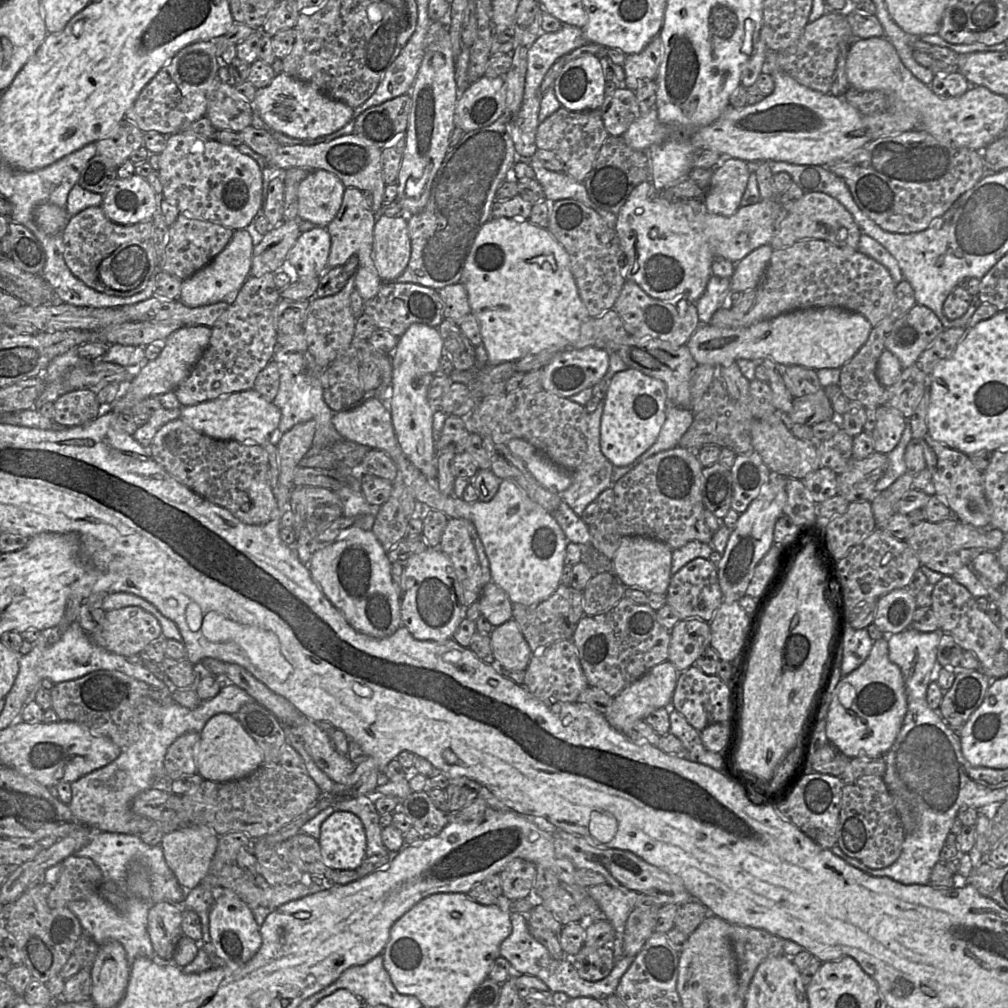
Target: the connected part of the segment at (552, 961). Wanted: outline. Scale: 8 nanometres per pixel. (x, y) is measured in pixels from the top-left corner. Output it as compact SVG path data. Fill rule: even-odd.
M512 913L510 915L512 931L511 934L500 945L500 956L508 960L512 966L513 973L517 975L532 975L542 980L551 992L563 992L570 998L591 997L597 1000L605 999L615 994L615 990L633 962L632 956L624 956L616 962L611 973L604 979L596 982L581 978L576 971L571 959L555 959L548 950L540 944L530 933L529 924L525 914Z

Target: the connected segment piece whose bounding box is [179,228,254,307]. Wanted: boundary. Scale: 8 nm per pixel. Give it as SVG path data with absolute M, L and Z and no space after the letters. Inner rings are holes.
M247 229L234 230L226 247L201 270L182 281L179 300L189 307L199 307L230 300L250 274L254 241Z

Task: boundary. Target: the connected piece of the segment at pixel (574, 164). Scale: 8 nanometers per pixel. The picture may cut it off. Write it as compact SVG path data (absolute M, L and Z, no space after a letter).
M561 107L540 122L536 134L536 145L538 149L549 150L558 155L564 163L564 173L578 182L583 182L608 136L609 133L599 109L570 111Z

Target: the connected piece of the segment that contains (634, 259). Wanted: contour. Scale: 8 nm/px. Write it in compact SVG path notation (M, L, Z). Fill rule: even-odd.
M650 181L642 182L631 191L619 210L615 231L625 256L622 268L626 280L635 282L653 298L668 301L685 297L696 304L704 293L709 279L714 275L711 268L713 260L716 257L724 257L732 263L737 263L753 250L763 245L770 245L784 212L778 202L762 199L758 203L741 206L732 216L725 217L705 210L695 211L680 200L687 199L670 199L661 196Z

